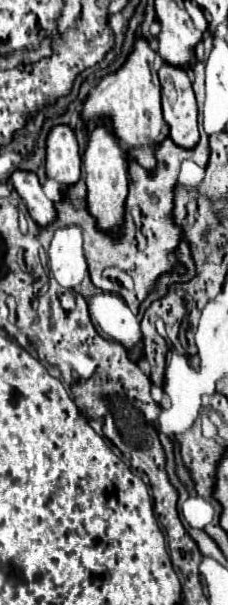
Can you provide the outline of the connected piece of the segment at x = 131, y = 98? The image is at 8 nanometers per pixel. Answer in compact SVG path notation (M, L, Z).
M136 33L134 51L126 57L120 69L106 75L96 85L84 103L84 123L88 125L92 119L98 121L110 117L114 133L124 143L124 149L146 169L154 167L154 143L168 135L160 107L160 81L156 75L158 63L158 53L150 47L150 41L142 33Z

